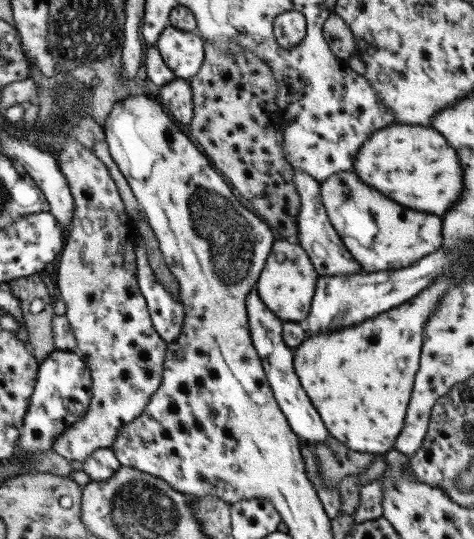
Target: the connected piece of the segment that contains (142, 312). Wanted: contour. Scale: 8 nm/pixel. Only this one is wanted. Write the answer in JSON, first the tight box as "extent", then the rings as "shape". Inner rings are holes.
{"extent":[51,138,167,462],"shape":[[[75,138],[63,140],[63,146],[55,158],[73,197],[71,230],[65,234],[65,245],[54,271],[55,285],[61,301],[65,304],[64,316],[76,341],[75,352],[83,359],[91,375],[91,399],[83,417],[65,426],[63,433],[55,437],[51,451],[69,461],[85,462],[95,449],[110,448],[115,441],[117,429],[123,423],[131,423],[144,411],[149,397],[161,383],[163,359],[167,349],[166,343],[153,329],[146,301],[137,285],[133,248],[134,241],[139,236],[138,232],[133,220],[125,212],[125,206],[105,164]]]}

